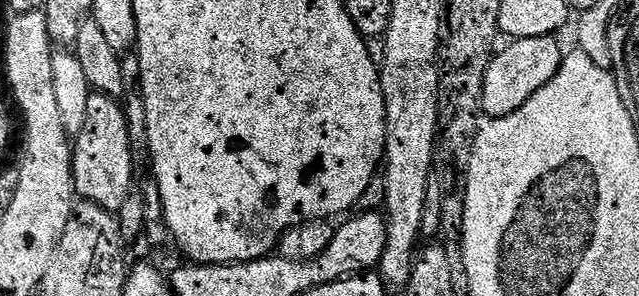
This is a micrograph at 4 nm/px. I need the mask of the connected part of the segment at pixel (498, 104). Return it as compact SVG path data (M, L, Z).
M555 36L525 38L508 43L508 48L500 56L499 53L492 55L481 85L481 108L484 113L488 112L488 117L513 114L558 74L565 52L559 49L557 41Z

